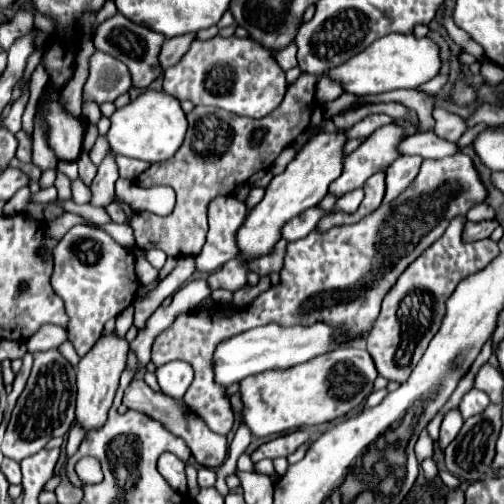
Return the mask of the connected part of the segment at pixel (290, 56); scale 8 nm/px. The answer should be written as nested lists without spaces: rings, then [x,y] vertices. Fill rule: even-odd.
[[[291,42],[287,48],[283,48],[283,50],[279,50],[279,52],[275,54],[275,60],[279,62],[279,66],[281,66],[283,72],[287,72],[289,68],[297,66],[297,58],[295,58],[295,54],[297,54],[297,46],[295,46],[293,42]]]

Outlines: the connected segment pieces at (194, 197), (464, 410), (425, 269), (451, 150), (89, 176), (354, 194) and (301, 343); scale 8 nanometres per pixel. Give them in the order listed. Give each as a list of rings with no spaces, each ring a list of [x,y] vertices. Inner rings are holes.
[[[301,74],[297,82],[289,86],[281,106],[261,120],[241,118],[215,106],[195,106],[187,112],[189,128],[177,154],[165,162],[151,164],[137,178],[137,186],[141,188],[165,184],[177,194],[175,210],[169,216],[155,216],[149,212],[133,216],[131,228],[135,232],[137,246],[143,250],[159,248],[167,256],[175,258],[199,254],[207,234],[209,202],[217,196],[233,194],[239,184],[249,182],[255,172],[265,170],[271,164],[265,158],[277,158],[283,148],[287,148],[305,128],[309,128],[309,116],[315,108],[315,84],[317,78],[313,74]]]
[[[469,390],[469,392],[463,396],[463,400],[461,400],[459,412],[461,412],[463,420],[467,420],[467,418],[471,418],[471,416],[481,414],[487,406],[489,406],[489,396],[487,396],[487,394],[481,394],[481,390]]]
[[[453,218],[445,234],[411,262],[411,266],[399,276],[395,286],[385,296],[381,314],[365,338],[365,348],[371,354],[377,372],[387,380],[405,382],[409,378],[433,334],[439,330],[441,320],[445,318],[445,304],[455,286],[463,278],[483,270],[493,258],[499,256],[499,246],[493,240],[463,242],[463,228],[465,218]]]
[[[415,132],[397,144],[399,154],[419,154],[421,158],[445,158],[457,152],[453,142],[437,138],[433,132]]]
[[[83,152],[83,154],[77,158],[77,166],[79,166],[79,176],[81,176],[81,180],[89,186],[91,180],[95,178],[97,166],[89,160],[89,154],[87,154],[87,152]]]
[[[357,188],[357,190],[351,190],[351,192],[347,192],[345,196],[341,196],[339,200],[337,200],[337,204],[335,204],[335,210],[341,210],[341,212],[353,212],[353,210],[357,210],[357,206],[361,204],[361,200],[363,200],[363,190],[361,188]]]
[[[317,322],[313,326],[293,326],[293,328],[269,324],[269,326],[259,326],[259,328],[251,328],[247,332],[235,334],[223,340],[213,352],[215,382],[221,386],[231,386],[235,382],[241,382],[247,376],[255,376],[267,370],[287,370],[295,364],[307,362],[337,346],[333,334],[335,330],[325,322]]]

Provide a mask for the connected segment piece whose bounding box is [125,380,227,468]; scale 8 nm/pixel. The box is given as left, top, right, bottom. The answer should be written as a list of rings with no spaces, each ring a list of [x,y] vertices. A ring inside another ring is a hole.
[[[133,380],[127,386],[127,408],[143,412],[155,420],[159,420],[167,430],[171,430],[173,434],[177,434],[179,438],[185,440],[185,444],[191,450],[191,456],[195,458],[197,464],[205,466],[205,468],[217,468],[223,464],[223,460],[227,458],[227,438],[221,434],[213,434],[205,422],[201,422],[201,418],[197,418],[197,414],[189,412],[187,406],[183,404],[183,400],[175,400],[175,398],[165,398],[163,392],[153,392],[143,380]]]

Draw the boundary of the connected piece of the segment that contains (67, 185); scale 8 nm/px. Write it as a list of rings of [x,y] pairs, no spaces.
[[[56,170],[57,176],[54,182],[55,187],[58,190],[58,198],[60,200],[71,200],[72,192],[71,192],[71,181],[64,174],[60,173]]]

